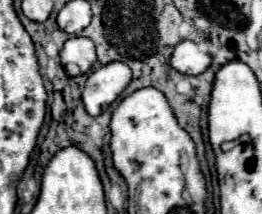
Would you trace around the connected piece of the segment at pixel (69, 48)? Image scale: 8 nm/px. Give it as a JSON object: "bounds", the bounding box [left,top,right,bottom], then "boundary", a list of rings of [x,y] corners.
{"bounds":[60,36,96,76],"boundary":[[[72,36],[64,44],[64,48],[60,52],[60,60],[62,60],[62,66],[68,76],[86,74],[96,60],[96,50],[94,50],[92,40],[82,38],[82,36]]]}

